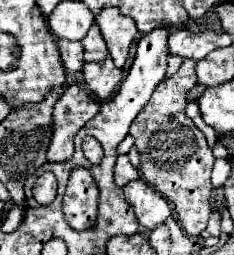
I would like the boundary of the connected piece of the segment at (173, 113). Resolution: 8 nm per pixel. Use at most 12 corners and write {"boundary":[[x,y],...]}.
{"boundary":[[195,62],[155,88],[129,130],[143,178],[189,236],[211,216],[211,154],[185,114]]}

